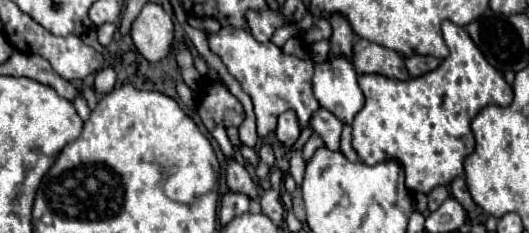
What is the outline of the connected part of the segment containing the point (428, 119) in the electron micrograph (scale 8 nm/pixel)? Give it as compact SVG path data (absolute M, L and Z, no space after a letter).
M449 20L443 22L443 38L451 54L439 64L439 68L421 74L411 80L393 80L381 74L363 74L359 76L359 86L365 94L365 106L353 120L353 148L359 158L373 166L383 160L397 160L405 168L407 188L411 192L431 192L435 186L449 184L455 176L463 174L463 160L473 152L475 140L471 134L471 120L477 112L489 104L509 106L513 102L513 88L505 82L503 74L487 62L475 42L469 38L463 26L457 26Z

